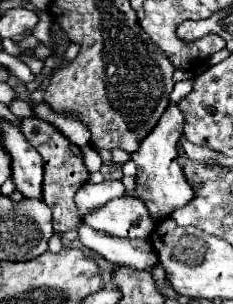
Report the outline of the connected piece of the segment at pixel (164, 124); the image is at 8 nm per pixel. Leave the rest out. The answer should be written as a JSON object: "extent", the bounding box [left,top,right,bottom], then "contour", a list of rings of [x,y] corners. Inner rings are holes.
{"extent":[131,106,195,222],"contour":[[[169,106],[167,112],[157,122],[157,126],[141,142],[141,148],[135,154],[131,154],[133,162],[137,164],[135,190],[131,196],[141,198],[145,202],[145,206],[155,222],[171,216],[173,210],[189,204],[189,200],[193,200],[193,196],[195,196],[191,184],[185,180],[183,168],[177,162],[177,142],[179,142],[181,134],[183,134],[181,110],[177,106]]]}

